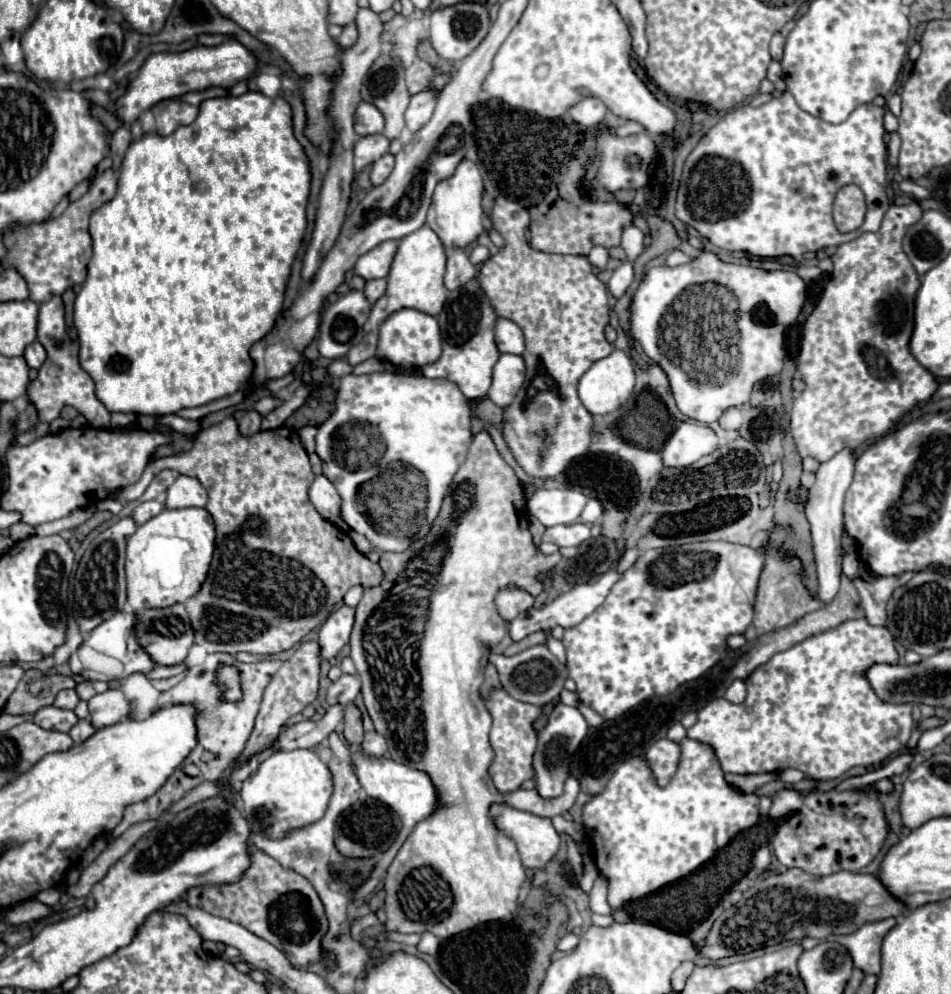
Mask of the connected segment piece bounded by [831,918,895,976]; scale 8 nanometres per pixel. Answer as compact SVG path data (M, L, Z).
M887 918L881 922L865 924L855 934L849 936L833 936L831 940L841 942L855 962L855 966L865 974L879 976L881 972L881 944L885 934L895 926L895 918Z

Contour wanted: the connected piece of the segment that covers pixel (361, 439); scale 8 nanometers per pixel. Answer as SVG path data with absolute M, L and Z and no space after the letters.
M375 372L375 374L347 374L339 378L339 390L337 390L337 400L335 400L337 410L319 426L319 434L315 436L317 442L317 456L323 462L323 474L333 482L337 488L343 504L341 504L341 518L359 534L363 534L377 550L381 552L403 552L409 548L409 544L425 538L431 528L433 520L437 520L441 512L443 498L447 494L447 488L457 472L457 468L465 462L465 456L469 452L469 444L473 442L471 434L471 406L463 392L453 384L451 380L429 380L423 374L401 374L401 372Z

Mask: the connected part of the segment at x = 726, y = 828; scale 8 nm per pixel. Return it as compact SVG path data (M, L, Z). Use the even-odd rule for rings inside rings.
M691 740L683 742L679 770L665 788L655 786L655 778L647 770L643 758L633 758L621 764L605 790L593 796L593 800L583 808L583 822L587 828L593 828L589 842L593 848L595 864L609 882L609 906L613 910L621 910L625 904L641 900L661 886L687 876L703 862L707 862L717 850L725 848L737 832L755 826L757 820L759 798L755 794L743 794L731 788L725 782L711 748Z

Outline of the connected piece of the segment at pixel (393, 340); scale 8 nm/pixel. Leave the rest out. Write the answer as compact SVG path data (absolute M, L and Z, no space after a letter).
M403 308L399 312L393 312L379 328L379 344L377 344L377 356L395 364L395 366L415 366L421 368L425 364L435 362L442 354L442 339L439 334L439 324L435 316L423 314L419 310Z

